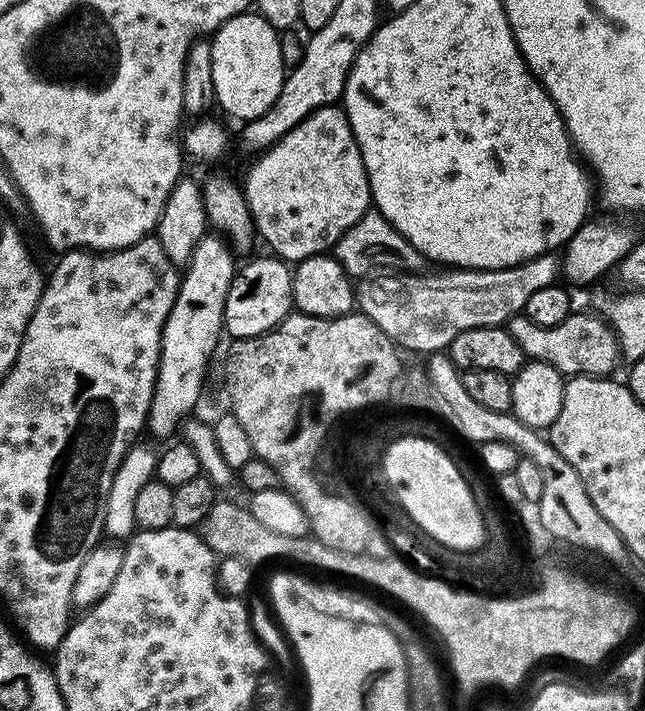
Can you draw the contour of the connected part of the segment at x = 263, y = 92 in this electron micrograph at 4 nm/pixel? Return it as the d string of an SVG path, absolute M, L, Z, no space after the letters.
M249 10L241 16L230 18L211 37L215 103L239 122L247 122L266 114L282 90L286 64L284 68L280 36L281 33L272 28L266 18Z

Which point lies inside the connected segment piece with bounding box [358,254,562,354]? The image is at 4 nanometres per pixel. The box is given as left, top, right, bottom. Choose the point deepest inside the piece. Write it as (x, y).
(424, 313)

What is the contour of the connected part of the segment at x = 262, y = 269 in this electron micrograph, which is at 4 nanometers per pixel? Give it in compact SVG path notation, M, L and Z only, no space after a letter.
M267 254L268 256L256 256L253 255L251 258L253 260L248 260L239 265L236 277L232 280L232 285L230 286L230 294L226 294L226 310L224 311L224 332L229 335L229 337L241 340L242 338L254 338L255 336L261 336L266 334L272 328L278 327L285 318L288 317L289 312L293 311L294 305L292 303L292 268L289 267L285 261L281 260L279 256L275 254Z

